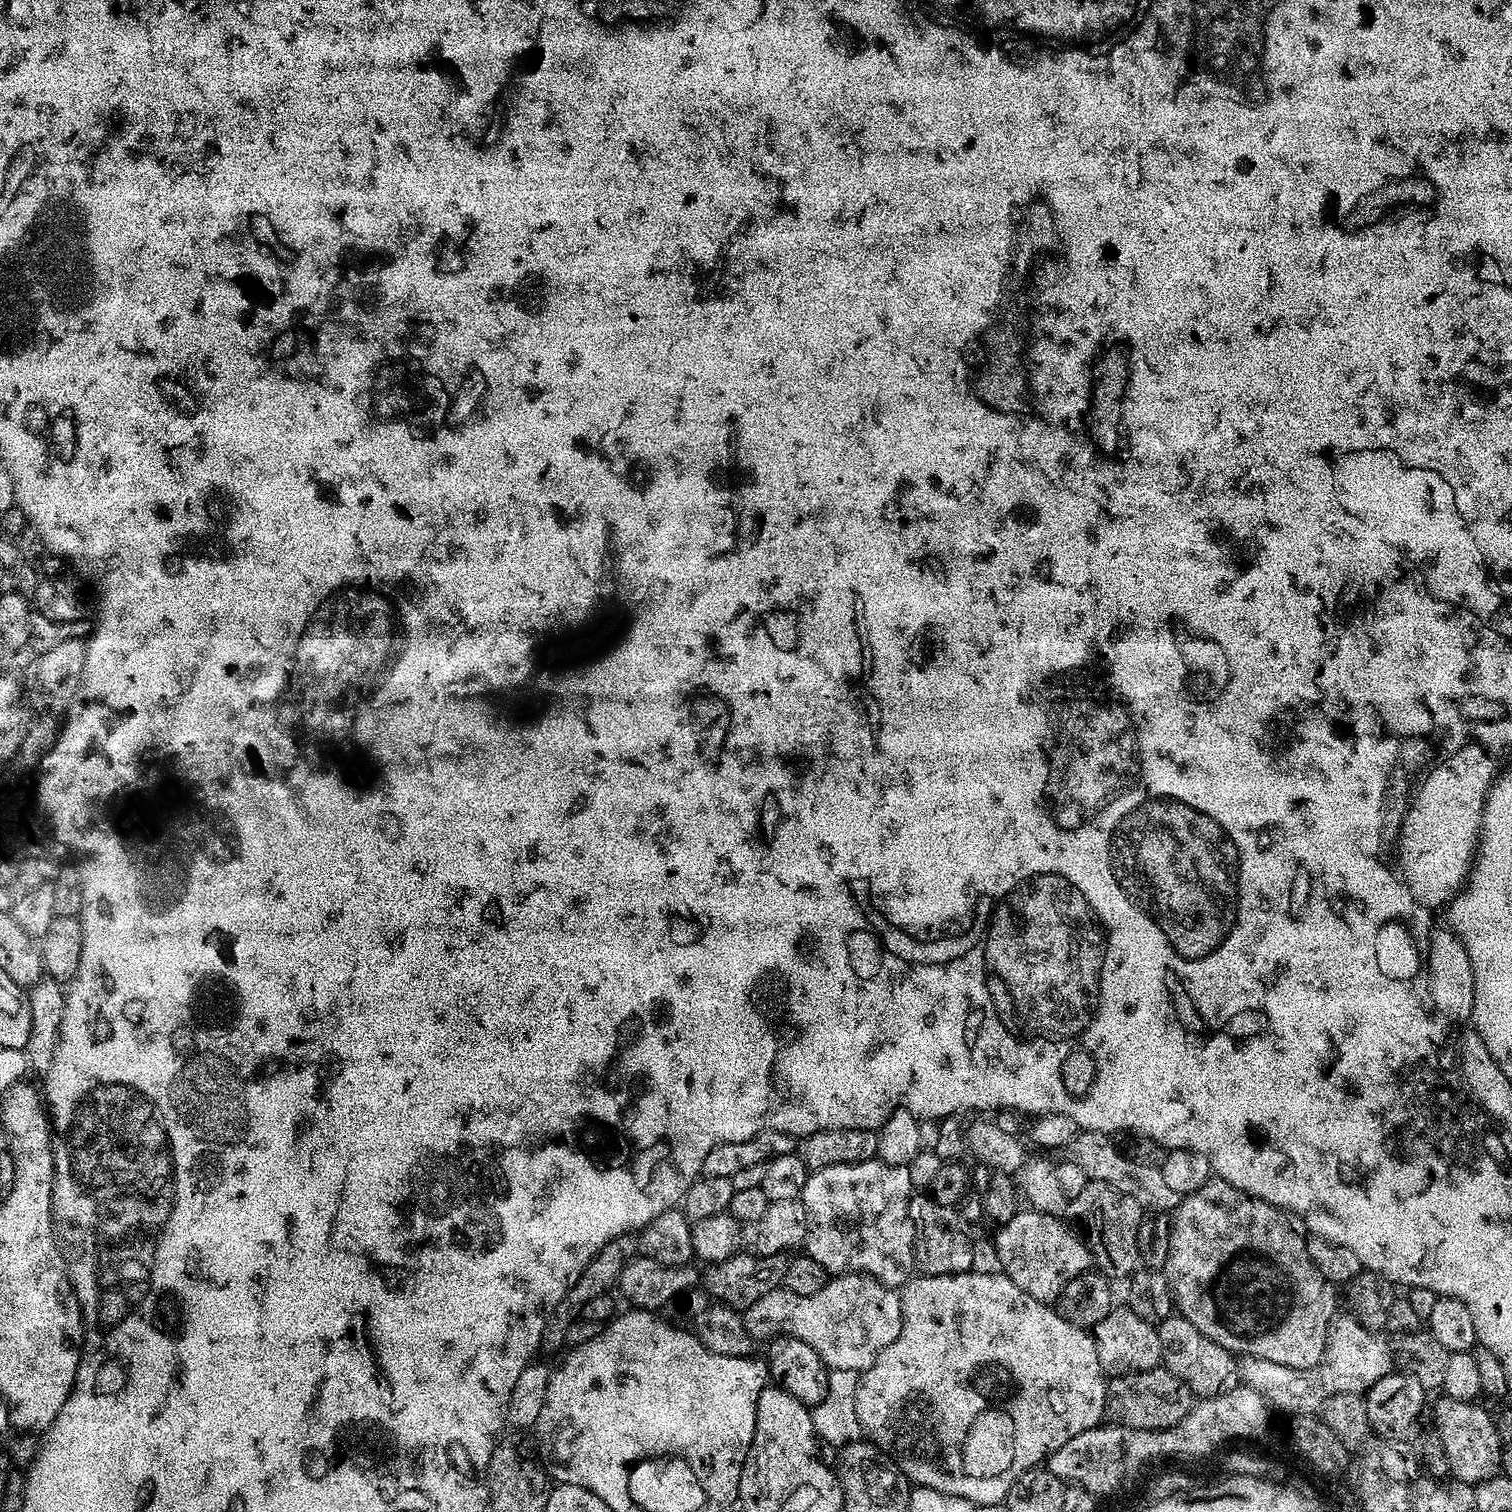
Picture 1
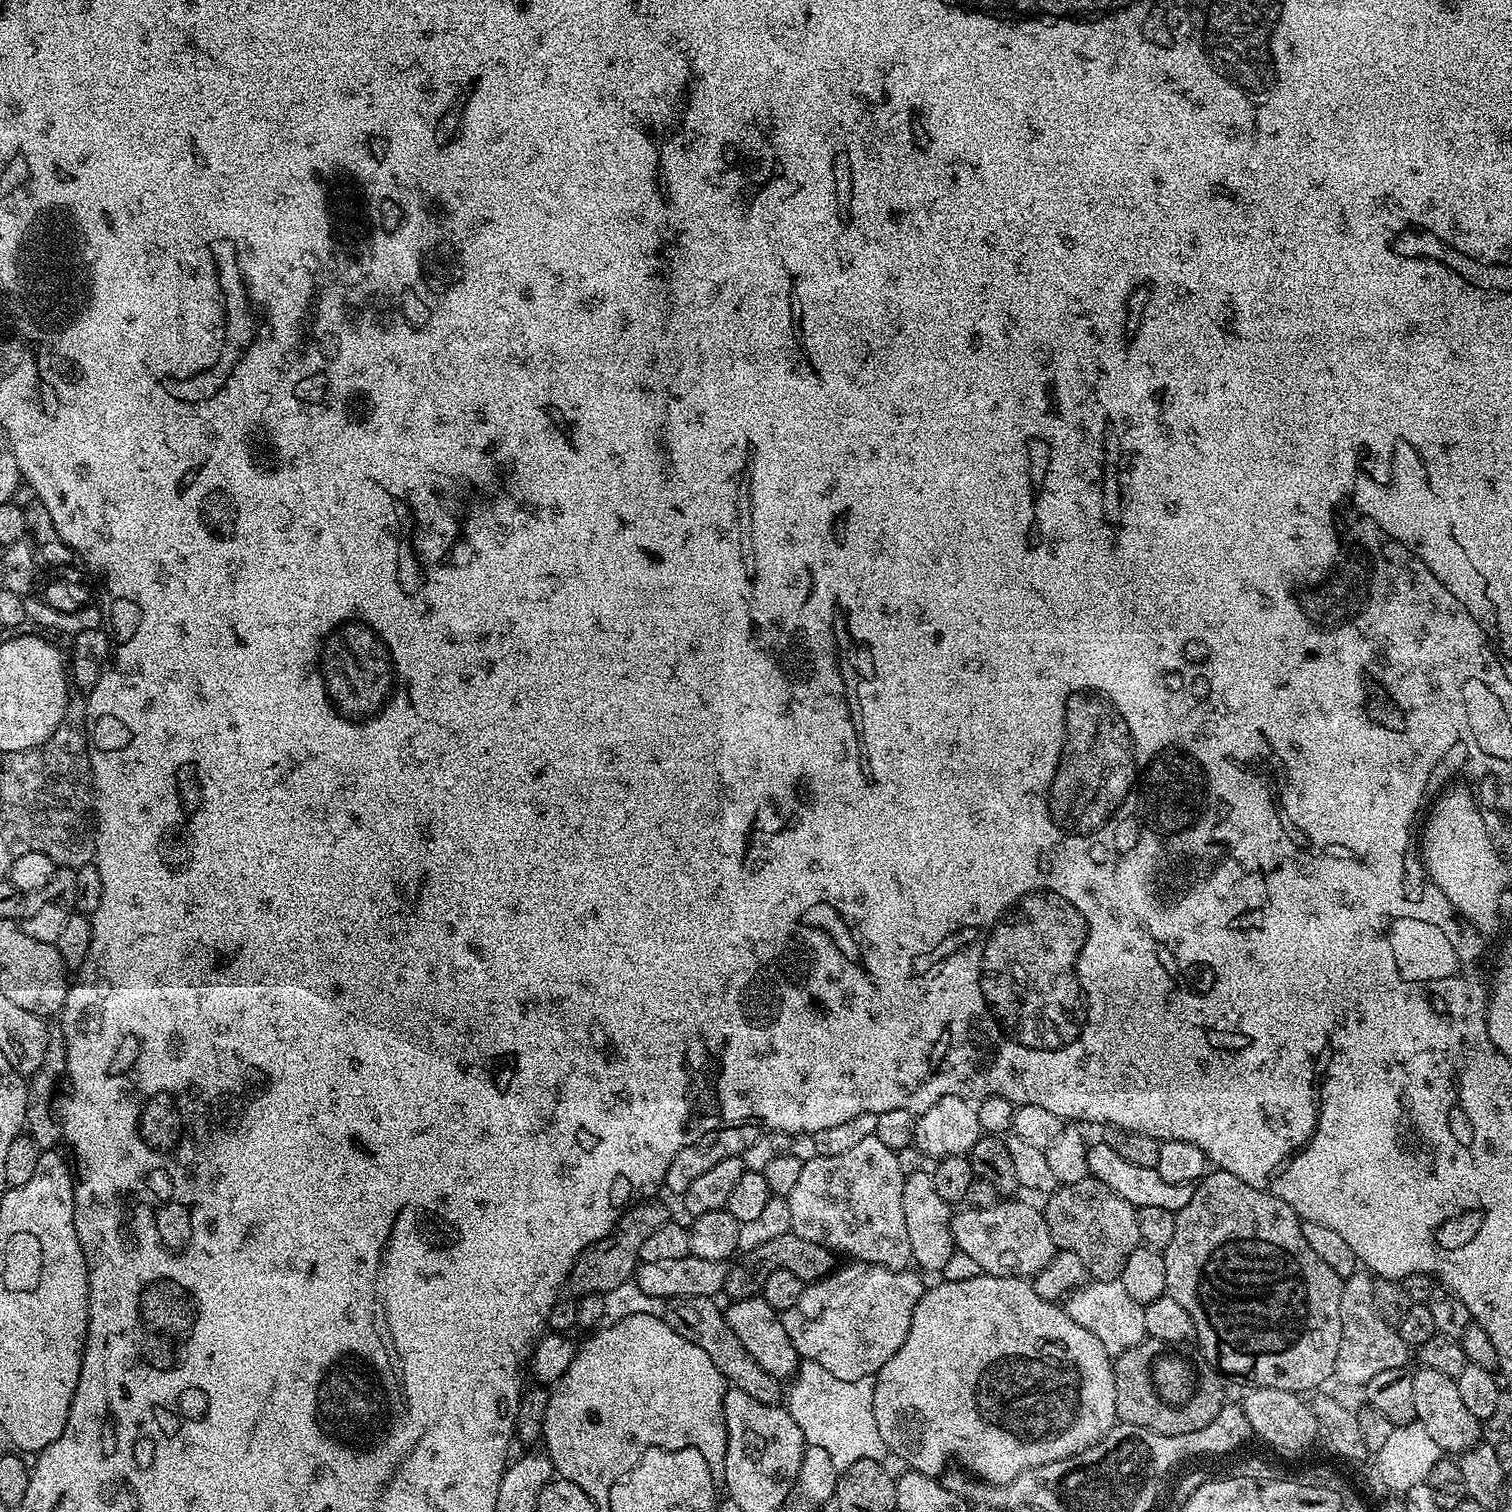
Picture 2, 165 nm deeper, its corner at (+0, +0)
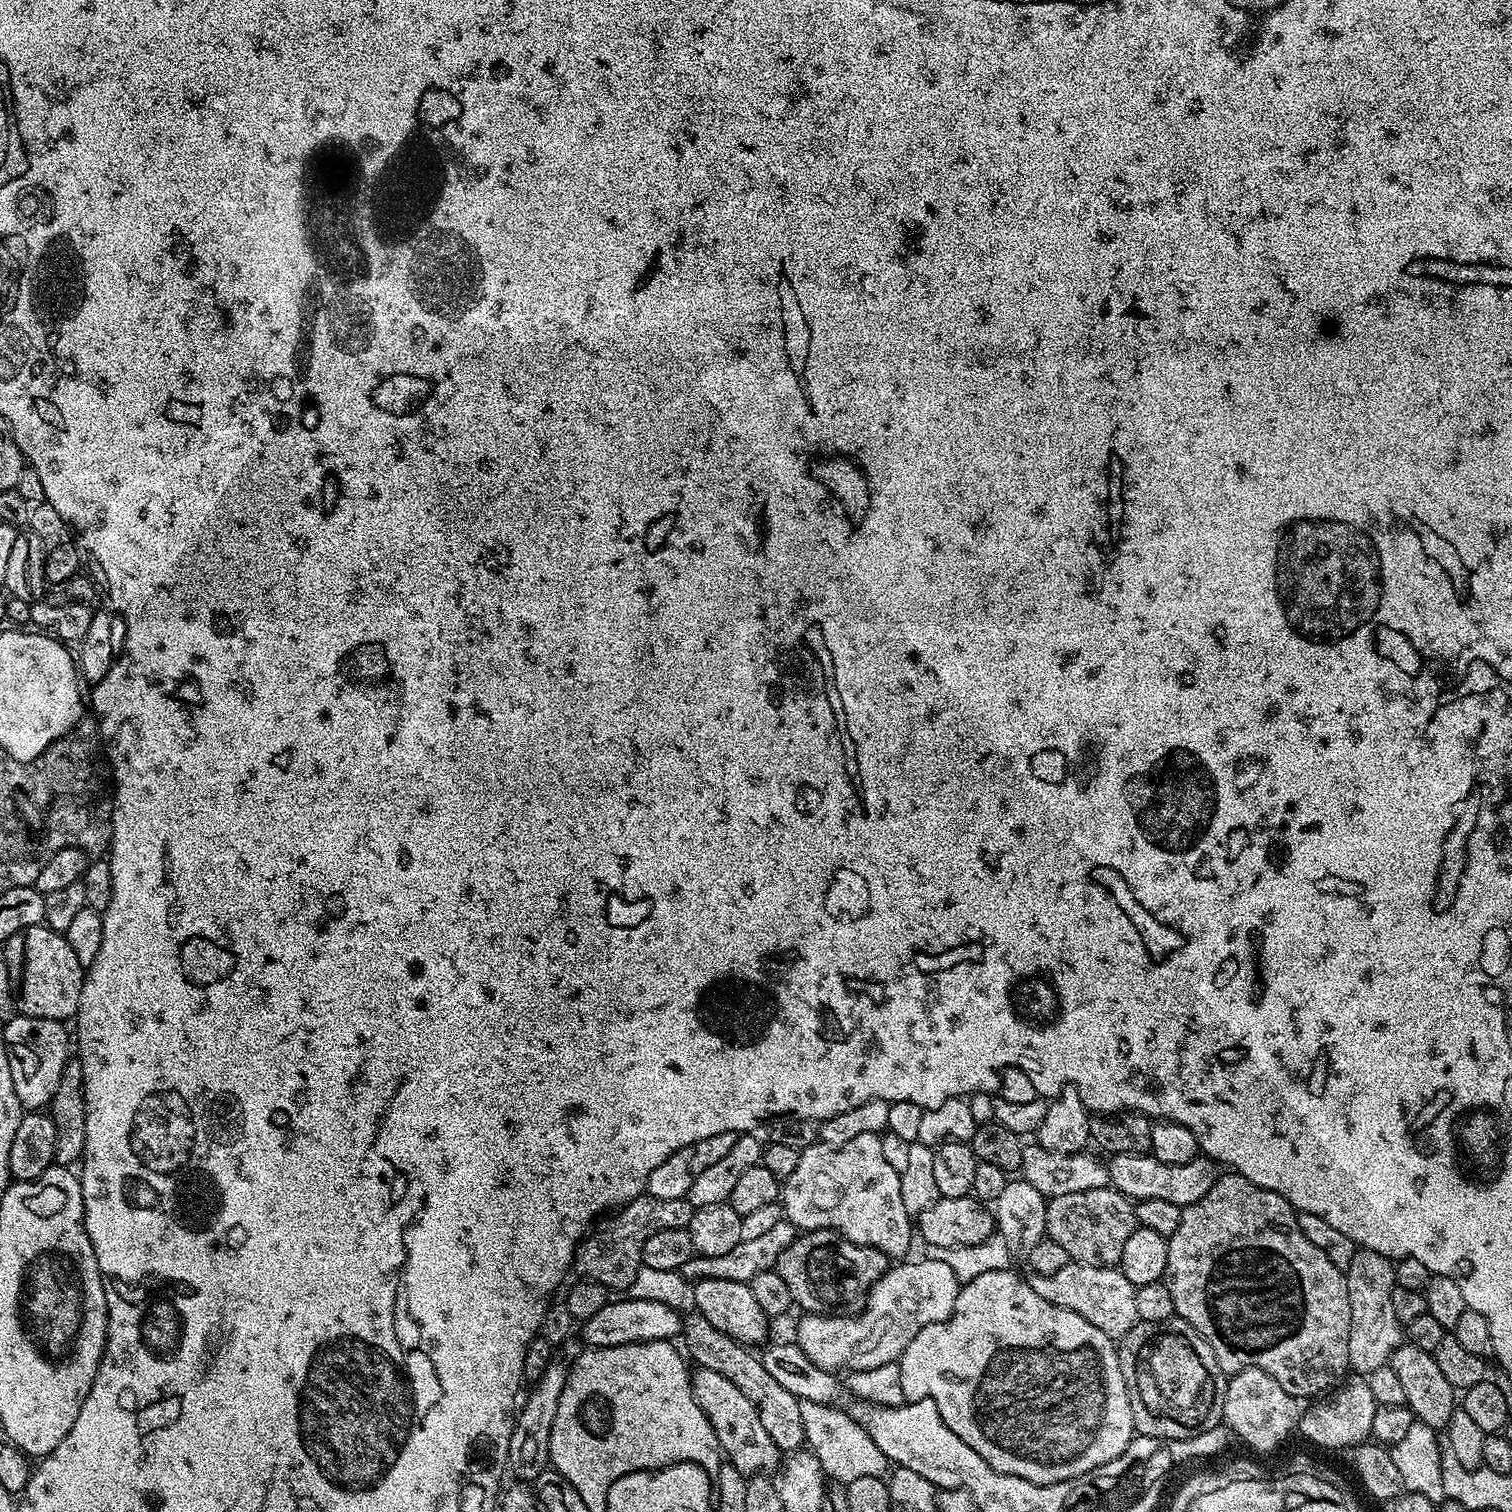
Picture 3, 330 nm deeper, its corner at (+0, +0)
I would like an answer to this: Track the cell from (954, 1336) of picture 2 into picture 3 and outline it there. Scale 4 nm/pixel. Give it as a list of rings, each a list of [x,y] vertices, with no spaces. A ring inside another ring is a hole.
[[[1004,1268],[979,1274],[961,1287],[952,1315],[947,1320],[926,1326],[918,1334],[914,1334],[914,1342],[906,1346],[898,1361],[902,1394],[908,1402],[932,1400],[936,1403],[938,1414],[942,1414],[946,1426],[950,1426],[950,1430],[954,1430],[954,1434],[958,1434],[958,1438],[962,1438],[966,1446],[978,1450],[978,1454],[982,1454],[982,1458],[986,1458],[986,1462],[994,1470],[1026,1478],[1026,1482],[1035,1484],[1066,1482],[1118,1458],[1126,1450],[1126,1446],[1130,1446],[1136,1427],[1130,1410],[1130,1394],[1126,1378],[1122,1374],[1122,1366],[1116,1353],[1117,1345],[1113,1337],[1102,1334],[1102,1330],[1098,1330],[1098,1326],[1093,1326],[1091,1322],[1086,1322],[1082,1314],[1074,1314],[1074,1310],[1066,1310],[1062,1306],[1046,1302],[1046,1298],[1038,1298],[1038,1294],[1034,1294],[1034,1290],[1028,1285],[1027,1279],[1012,1271]]]

